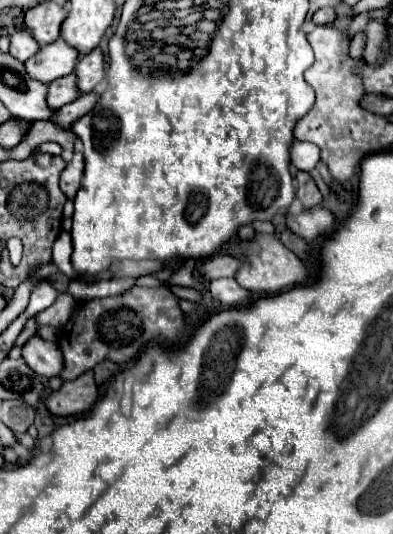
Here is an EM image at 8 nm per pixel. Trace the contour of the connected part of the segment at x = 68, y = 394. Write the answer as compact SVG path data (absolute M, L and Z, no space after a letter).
M86 371L74 381L64 381L62 389L52 393L46 405L54 415L80 415L88 413L98 397L94 371Z

